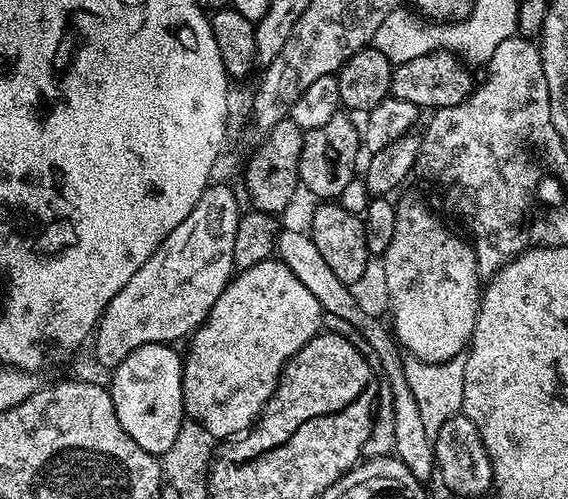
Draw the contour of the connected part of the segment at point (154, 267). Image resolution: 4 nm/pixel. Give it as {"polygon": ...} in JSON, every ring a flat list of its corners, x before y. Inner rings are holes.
{"polygon":[[217,183,207,185,192,211,188,211,186,218,166,236,148,263,144,263,144,267,140,267,140,271,128,279,126,286,112,298,102,313,92,337,92,345,94,341,94,353,106,371,113,371,136,347,148,343,178,343,174,341,181,337,189,338,198,326,206,322,216,299,220,299,235,272,232,243,236,243,239,216,238,197,228,186]]}

